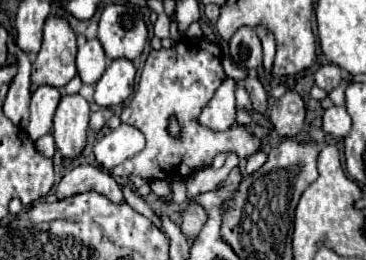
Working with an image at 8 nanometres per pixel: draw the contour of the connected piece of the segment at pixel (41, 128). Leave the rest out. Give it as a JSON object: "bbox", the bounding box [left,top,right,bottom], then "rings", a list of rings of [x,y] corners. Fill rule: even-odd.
{"bbox":[26,85,62,141],"rings":[[[42,85],[34,91],[30,103],[30,123],[26,127],[26,133],[32,141],[52,131],[52,117],[60,103],[60,97],[62,93],[56,87],[48,87],[48,85]]]}

